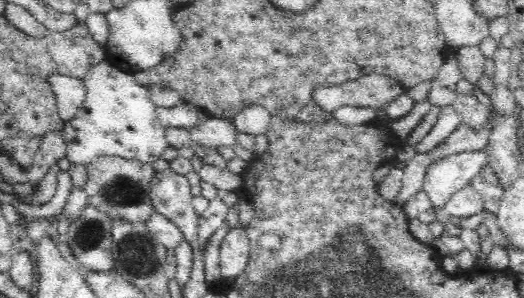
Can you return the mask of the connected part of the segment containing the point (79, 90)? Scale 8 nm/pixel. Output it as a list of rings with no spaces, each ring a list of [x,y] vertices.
[[[52,73],[48,82],[57,98],[57,109],[62,120],[69,121],[85,101],[87,91],[83,79]]]

